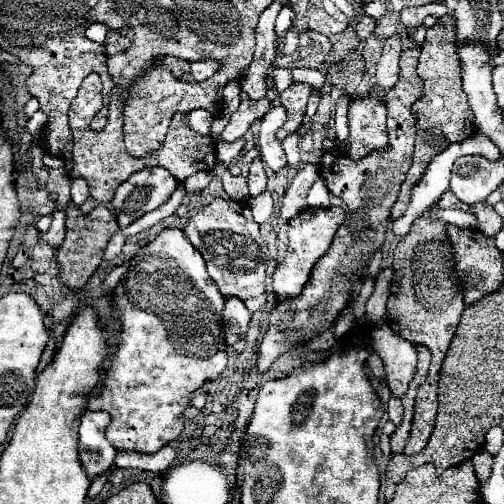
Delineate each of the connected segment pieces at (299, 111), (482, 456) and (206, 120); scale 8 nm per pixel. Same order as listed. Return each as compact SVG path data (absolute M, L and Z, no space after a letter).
M294 82L286 92L282 92L280 100L282 100L284 108L288 110L288 120L278 130L278 140L284 140L286 134L300 128L310 92L312 92L312 88L308 84L302 84L302 82Z
M480 448L474 456L472 456L472 462L474 462L474 468L476 468L476 476L478 480L486 480L486 476L490 474L490 464L492 464L494 456L490 452L486 452L484 448Z
M192 110L188 114L188 120L190 120L190 128L194 128L194 132L210 134L210 122L214 120L214 114L210 110Z

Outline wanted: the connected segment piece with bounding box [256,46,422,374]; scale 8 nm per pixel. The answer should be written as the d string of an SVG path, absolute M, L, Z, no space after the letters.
M420 46L402 52L398 82L384 96L388 108L388 130L390 130L388 148L370 152L358 162L346 158L338 150L328 150L318 162L320 176L324 176L324 180L328 182L328 190L334 196L342 198L346 204L346 220L338 228L328 252L314 266L312 280L304 286L302 294L298 298L280 300L280 304L272 310L268 330L256 352L256 370L260 374L266 374L276 358L290 352L294 346L308 344L312 338L326 332L334 324L334 320L350 300L352 284L358 278L362 278L362 274L366 274L370 258L384 242L390 208L398 200L400 186L406 178L414 154L416 116L412 114L412 104L422 98L422 78L416 74L418 56Z

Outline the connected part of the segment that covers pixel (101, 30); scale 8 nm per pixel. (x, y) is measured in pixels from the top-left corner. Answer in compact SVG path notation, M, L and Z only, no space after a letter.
M90 24L88 28L86 28L86 38L88 40L92 40L92 42L98 42L98 44L104 44L104 40L106 40L106 32L108 32L108 28L104 26L104 24Z

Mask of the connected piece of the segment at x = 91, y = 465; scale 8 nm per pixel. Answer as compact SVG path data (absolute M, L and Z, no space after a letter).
M86 410L80 416L80 440L78 440L78 456L82 468L90 480L112 468L116 448L108 444L104 430L110 424L110 416L106 412L90 412Z

